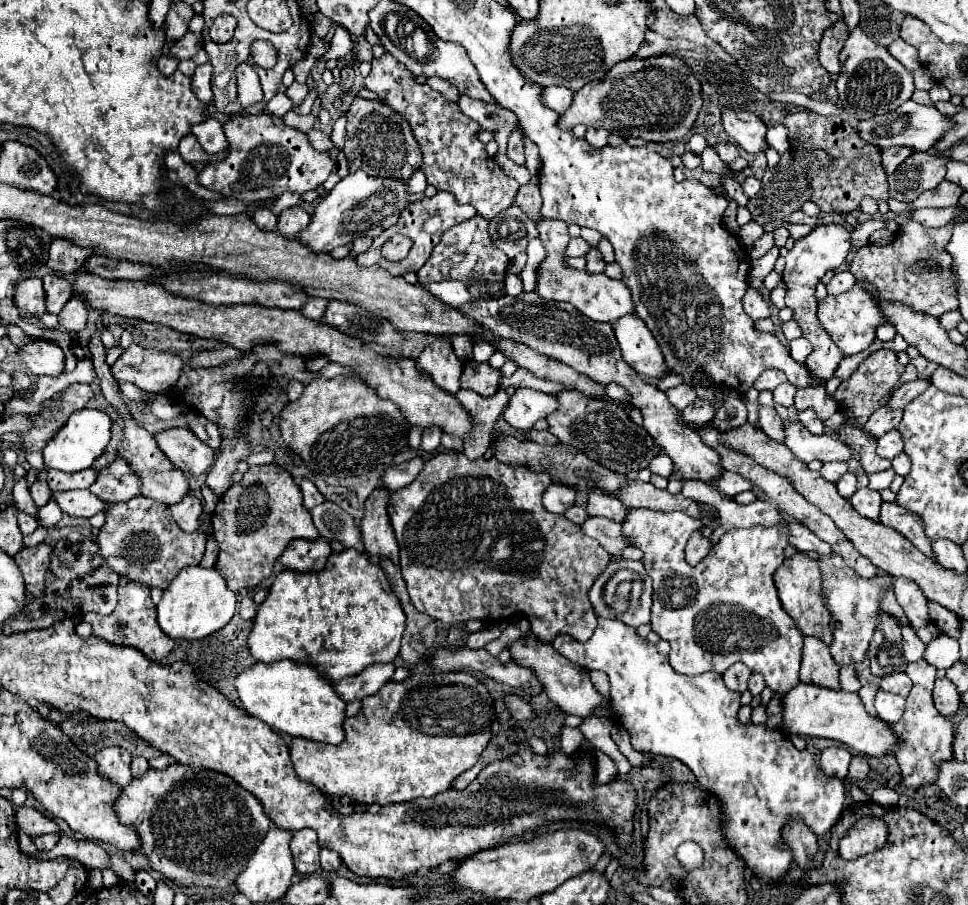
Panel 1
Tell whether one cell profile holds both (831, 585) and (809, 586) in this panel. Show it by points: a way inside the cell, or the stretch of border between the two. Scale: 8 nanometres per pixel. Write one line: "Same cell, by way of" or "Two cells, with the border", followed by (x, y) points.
Two cells, with the border (818, 560), (819, 569), (821, 572), (821, 599), (825, 600), (825, 609), (829, 612), (829, 615), (831, 616), (833, 622)

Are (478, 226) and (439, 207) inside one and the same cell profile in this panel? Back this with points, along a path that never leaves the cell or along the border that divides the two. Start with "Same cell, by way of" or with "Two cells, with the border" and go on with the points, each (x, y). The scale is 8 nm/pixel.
Two cells, with the border (416, 273), (428, 261), (432, 250), (450, 228), (473, 218), (477, 213)

